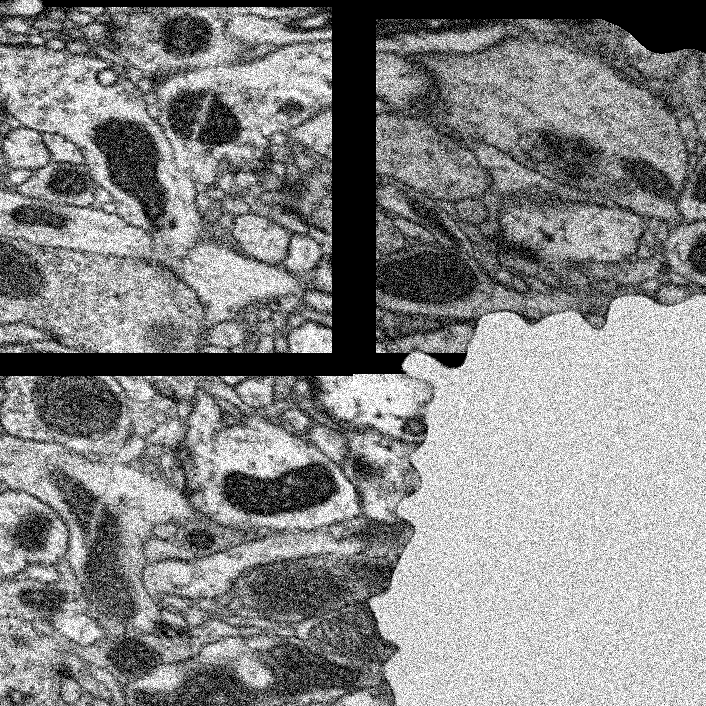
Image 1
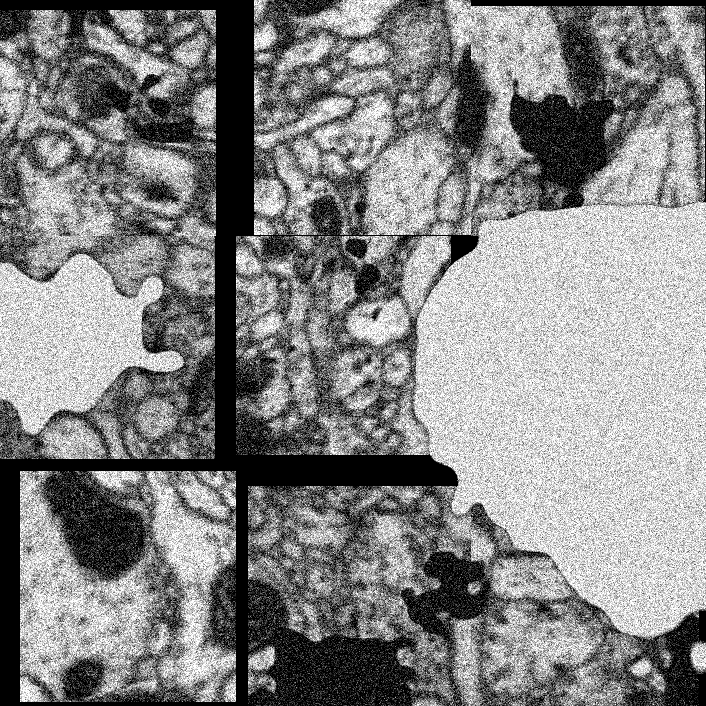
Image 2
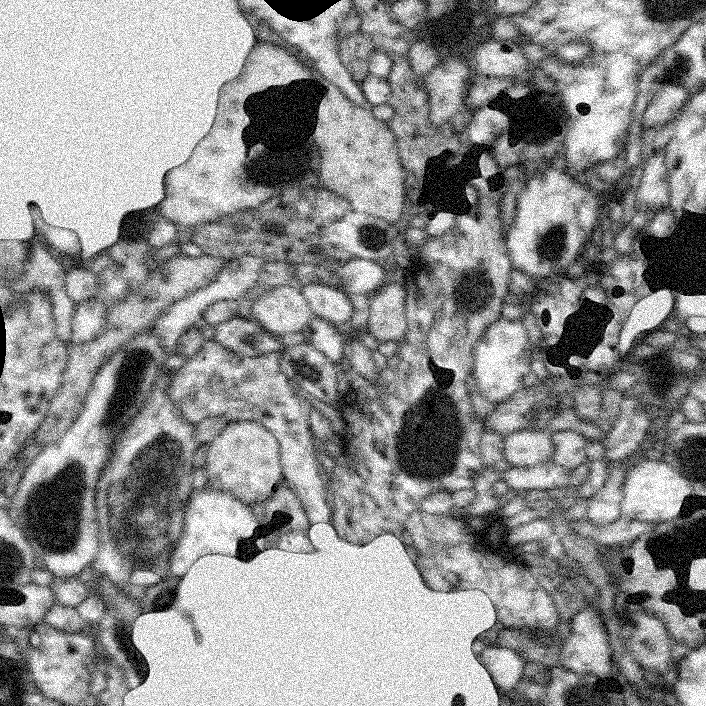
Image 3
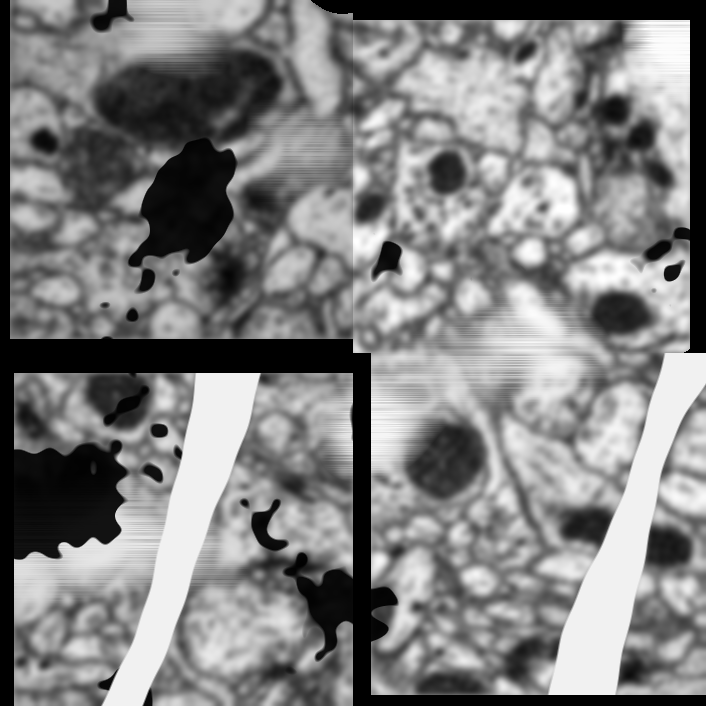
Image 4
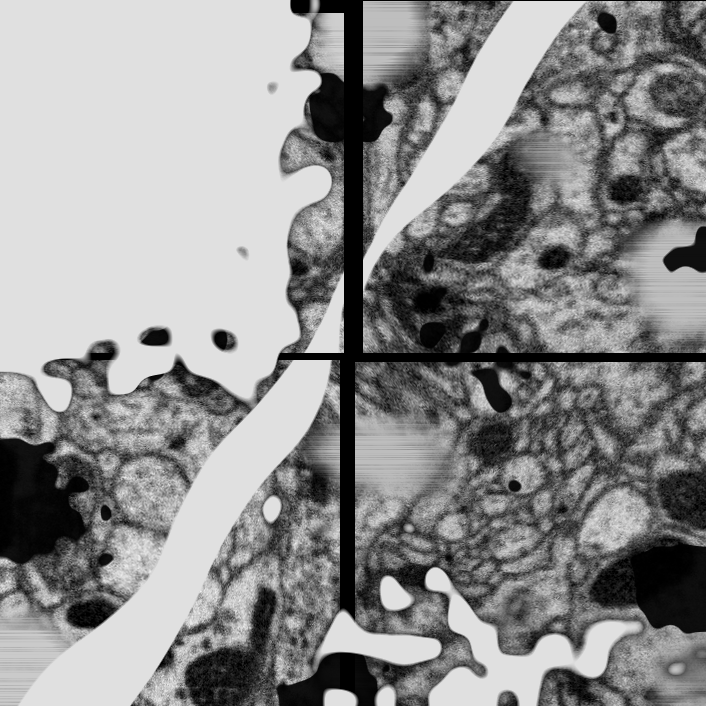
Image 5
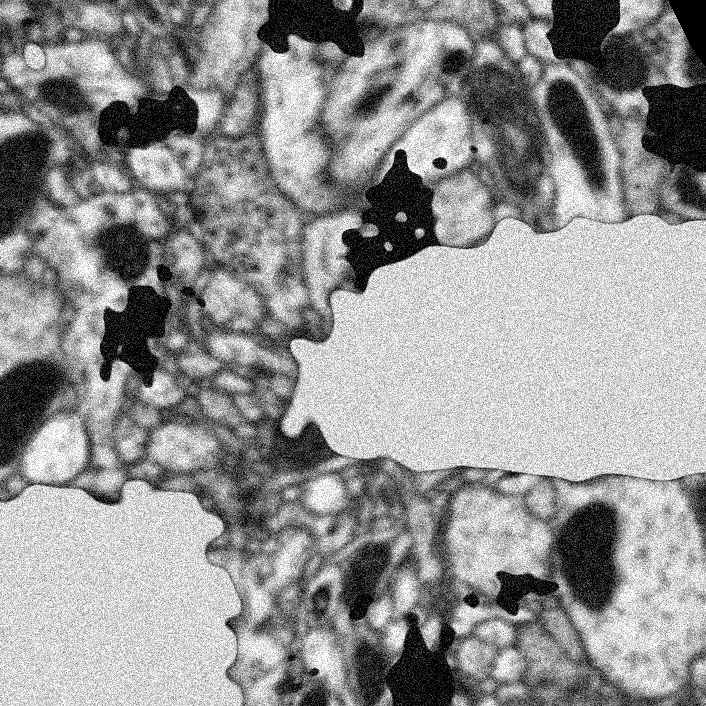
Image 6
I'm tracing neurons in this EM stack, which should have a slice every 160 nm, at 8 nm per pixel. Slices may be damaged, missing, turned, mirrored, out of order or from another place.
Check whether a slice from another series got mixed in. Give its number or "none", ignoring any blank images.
1

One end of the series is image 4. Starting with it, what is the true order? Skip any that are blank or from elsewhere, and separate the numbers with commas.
4, 2, 6, 5, 3

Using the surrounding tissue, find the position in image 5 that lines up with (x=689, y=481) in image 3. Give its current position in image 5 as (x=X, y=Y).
(x=648, y=508)

